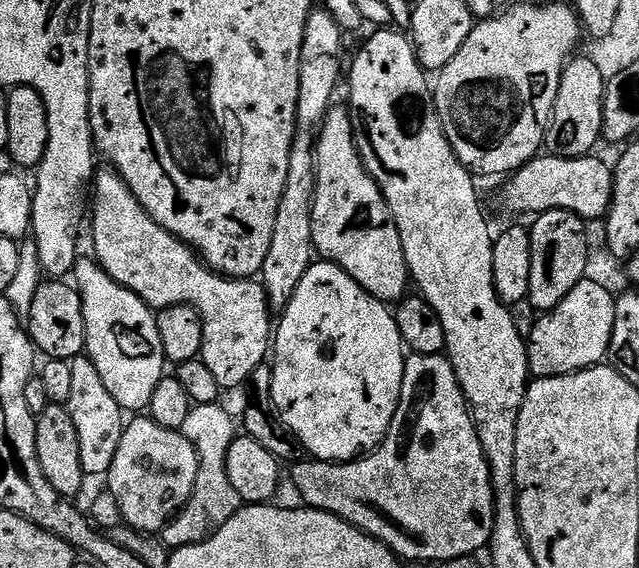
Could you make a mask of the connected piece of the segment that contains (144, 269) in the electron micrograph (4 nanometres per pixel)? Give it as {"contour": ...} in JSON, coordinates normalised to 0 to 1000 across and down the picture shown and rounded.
{"contour":[[[175,294],[153,296],[142,327],[142,382],[146,375],[146,445],[153,467],[174,484],[174,491],[199,505],[211,519],[218,519],[235,540],[257,540],[260,537],[297,537],[318,569],[318,611],[313,634],[324,639],[330,660],[336,660],[338,673],[354,688],[382,680],[399,653],[399,646],[416,641],[424,621],[424,588],[430,572],[421,556],[421,528],[415,518],[415,504],[402,491],[379,491],[376,488],[349,488],[335,481],[313,451],[294,431],[288,431],[274,414],[268,414],[211,350],[211,343],[199,329],[199,322],[182,298]]]}

